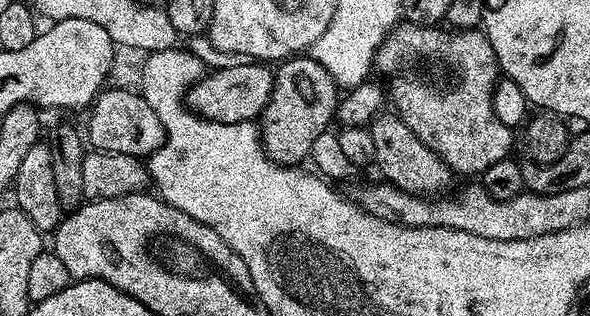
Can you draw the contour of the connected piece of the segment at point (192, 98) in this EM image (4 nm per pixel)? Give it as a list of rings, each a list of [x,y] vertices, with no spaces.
[[[243,61],[199,78],[188,89],[185,103],[192,112],[207,120],[235,125],[237,122],[258,118],[272,95],[274,72],[266,65],[256,61]]]

